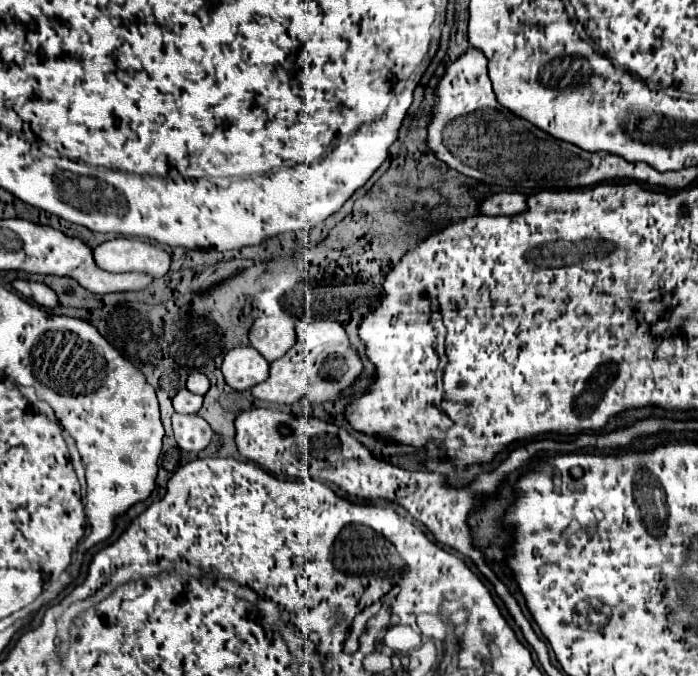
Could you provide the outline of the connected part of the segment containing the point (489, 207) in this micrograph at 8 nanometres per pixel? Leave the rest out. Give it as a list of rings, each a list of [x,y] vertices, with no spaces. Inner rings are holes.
[[[499,192],[489,196],[481,204],[481,214],[501,216],[501,214],[519,214],[527,210],[527,196],[521,192]]]

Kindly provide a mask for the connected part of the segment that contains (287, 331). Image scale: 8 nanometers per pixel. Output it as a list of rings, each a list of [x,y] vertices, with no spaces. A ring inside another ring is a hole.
[[[257,318],[249,332],[251,346],[263,354],[267,362],[275,362],[285,356],[295,340],[297,332],[291,318]]]

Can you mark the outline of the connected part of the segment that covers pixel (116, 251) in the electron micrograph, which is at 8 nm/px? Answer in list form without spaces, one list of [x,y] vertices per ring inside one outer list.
[[[115,238],[99,244],[93,250],[93,258],[99,268],[109,272],[145,272],[161,278],[169,270],[169,254],[143,240]]]

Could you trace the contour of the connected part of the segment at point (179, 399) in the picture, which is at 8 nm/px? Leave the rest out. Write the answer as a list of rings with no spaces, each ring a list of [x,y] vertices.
[[[185,388],[179,390],[177,396],[173,398],[173,408],[179,414],[197,414],[201,406],[203,406],[203,396],[193,394],[193,392],[185,390]]]

